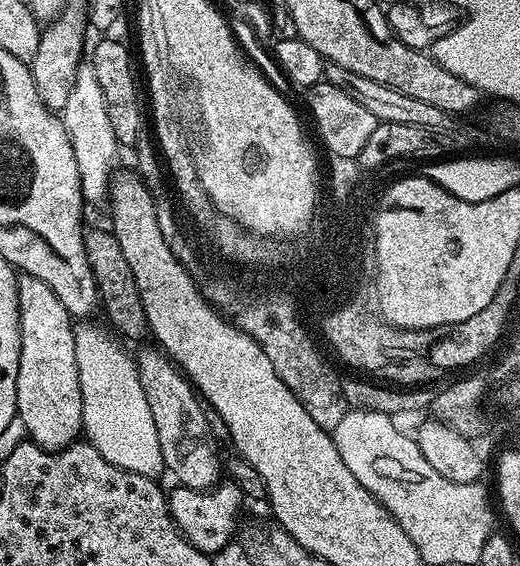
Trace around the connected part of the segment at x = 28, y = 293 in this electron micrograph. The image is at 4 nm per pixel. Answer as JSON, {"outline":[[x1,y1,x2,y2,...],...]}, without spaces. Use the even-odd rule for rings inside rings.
{"outline":[[24,274,17,277,17,321,21,327,21,353,17,367,16,419,25,427,26,437,32,443,48,452,57,452,74,443,83,432,83,398,79,386,79,366,75,362,75,324,47,282,39,282,39,278]]}

